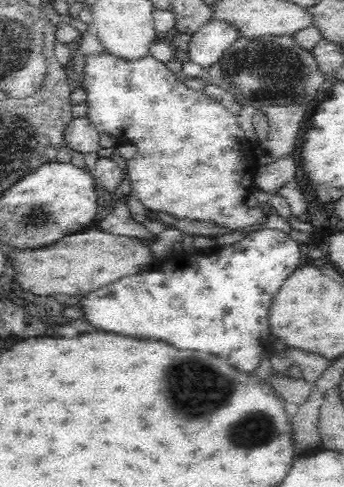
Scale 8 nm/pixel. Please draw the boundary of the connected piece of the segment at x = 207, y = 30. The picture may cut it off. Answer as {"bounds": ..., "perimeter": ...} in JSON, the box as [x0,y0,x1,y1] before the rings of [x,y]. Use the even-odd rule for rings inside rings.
{"bounds":[188,20,241,69],"perimeter":[[[213,20],[192,35],[188,45],[189,60],[205,69],[216,63],[224,51],[241,36],[240,30],[228,20]]]}

